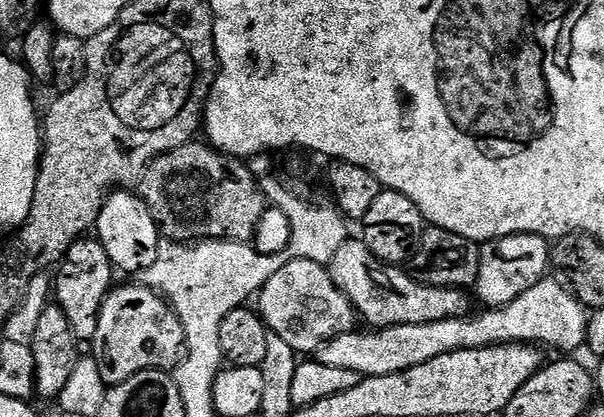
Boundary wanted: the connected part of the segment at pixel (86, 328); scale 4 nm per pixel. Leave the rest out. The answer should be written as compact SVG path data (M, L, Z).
M93 235L82 237L65 252L56 273L56 305L63 311L63 315L67 315L67 323L71 323L71 331L78 343L92 343L99 327L101 303L115 285L115 270L111 259L107 259L107 251L103 251L103 243Z

